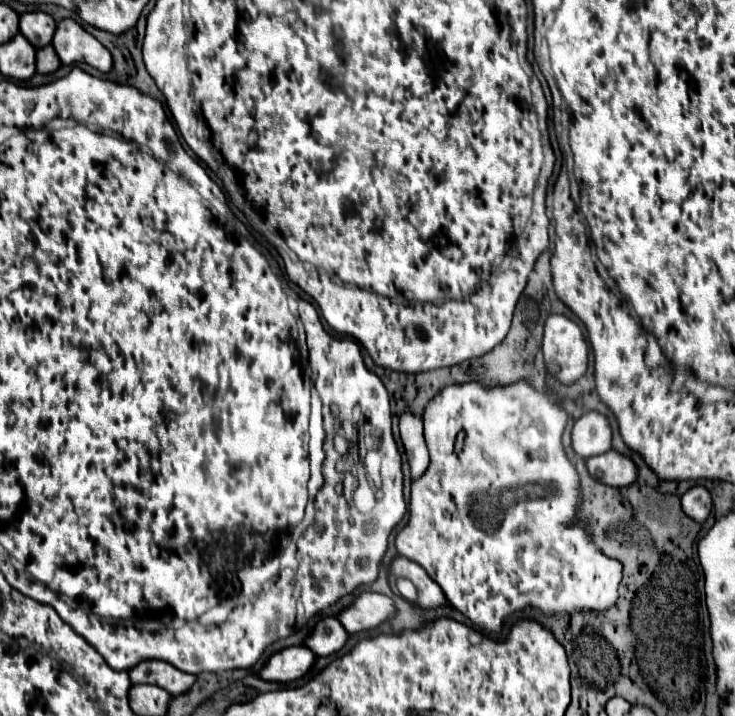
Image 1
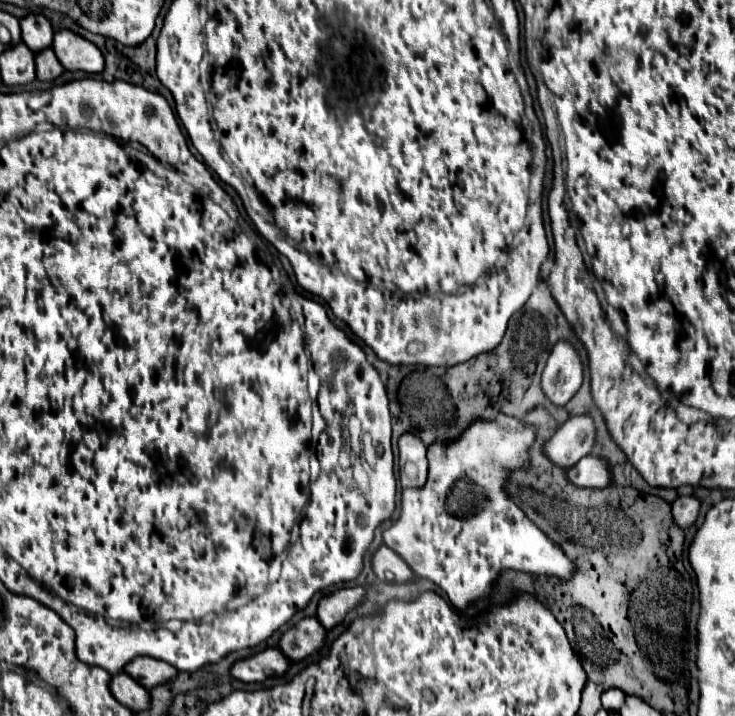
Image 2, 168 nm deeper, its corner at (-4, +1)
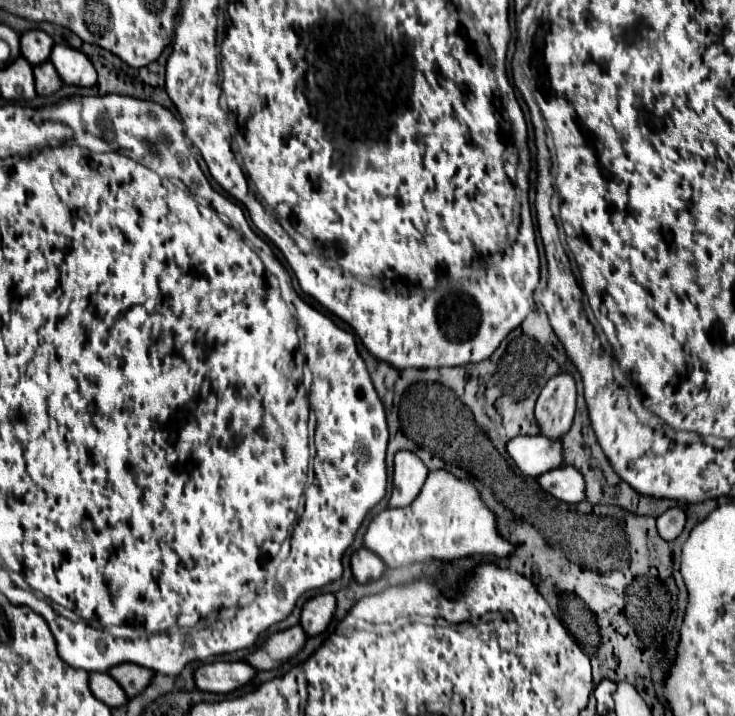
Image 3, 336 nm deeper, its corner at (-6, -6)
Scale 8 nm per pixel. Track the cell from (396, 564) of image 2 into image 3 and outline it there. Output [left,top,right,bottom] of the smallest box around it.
[352,549,386,583]

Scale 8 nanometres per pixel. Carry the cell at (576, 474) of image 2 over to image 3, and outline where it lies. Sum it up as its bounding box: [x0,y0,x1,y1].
[538,465,584,503]

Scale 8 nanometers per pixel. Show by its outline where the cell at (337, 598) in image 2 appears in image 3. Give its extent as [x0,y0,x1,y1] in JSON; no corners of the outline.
[300,593,336,637]

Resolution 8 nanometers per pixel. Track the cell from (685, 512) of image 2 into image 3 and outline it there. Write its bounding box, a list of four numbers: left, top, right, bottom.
[656,507,686,541]

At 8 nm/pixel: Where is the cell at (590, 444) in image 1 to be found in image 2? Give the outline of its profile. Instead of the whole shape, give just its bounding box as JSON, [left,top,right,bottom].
[542,416,594,468]

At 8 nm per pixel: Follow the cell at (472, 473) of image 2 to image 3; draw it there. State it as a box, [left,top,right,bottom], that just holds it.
[364,471,516,567]

